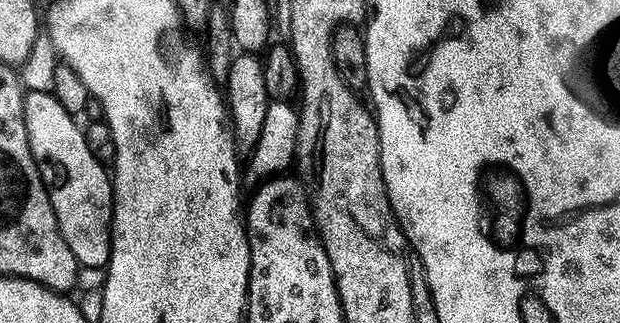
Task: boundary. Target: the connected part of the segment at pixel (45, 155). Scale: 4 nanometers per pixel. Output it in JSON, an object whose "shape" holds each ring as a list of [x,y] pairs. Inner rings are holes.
{"shape":[[[33,89],[25,92],[24,122],[30,151],[52,194],[54,215],[66,247],[74,251],[77,266],[103,270],[112,257],[114,181],[109,170],[107,173],[94,151],[90,151],[80,121],[62,107],[53,92]]]}

